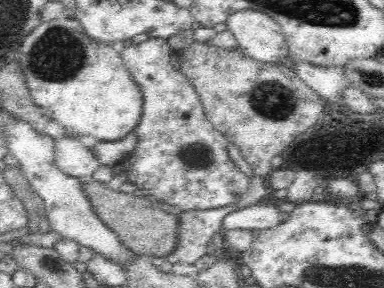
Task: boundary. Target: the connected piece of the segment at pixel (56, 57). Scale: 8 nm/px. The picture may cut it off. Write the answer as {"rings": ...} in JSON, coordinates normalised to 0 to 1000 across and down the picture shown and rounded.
{"rings":[[[161,56],[135,73],[102,76],[91,101],[60,128],[44,174],[42,212],[60,250],[83,354],[122,378],[135,413],[169,441],[174,469],[240,469],[253,493],[286,493],[323,479],[354,444],[372,358],[362,299],[339,264],[297,156],[227,128],[198,63]]]}

